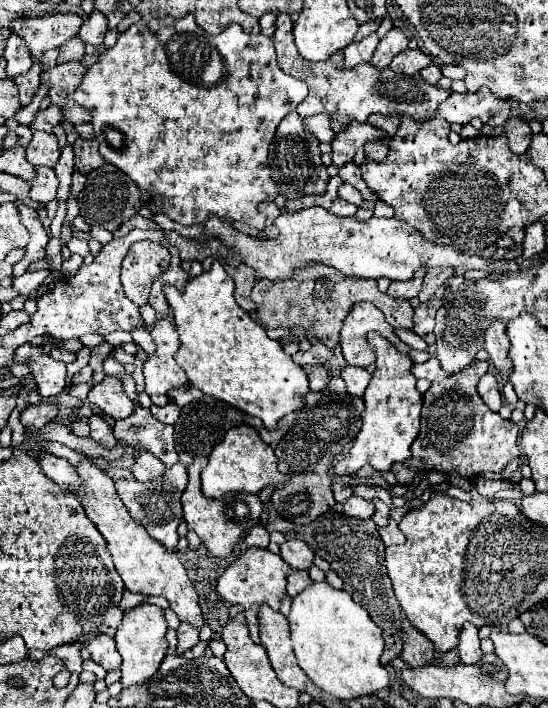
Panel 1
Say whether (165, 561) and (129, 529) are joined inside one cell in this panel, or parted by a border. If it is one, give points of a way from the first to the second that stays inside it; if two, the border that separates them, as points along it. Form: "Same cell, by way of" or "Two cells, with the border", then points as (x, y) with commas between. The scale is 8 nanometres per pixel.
Same cell, by way of (148, 545)

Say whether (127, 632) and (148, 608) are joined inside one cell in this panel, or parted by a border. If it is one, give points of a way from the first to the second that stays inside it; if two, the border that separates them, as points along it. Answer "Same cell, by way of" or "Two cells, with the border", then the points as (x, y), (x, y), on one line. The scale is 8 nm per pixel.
Same cell, by way of (140, 622)

